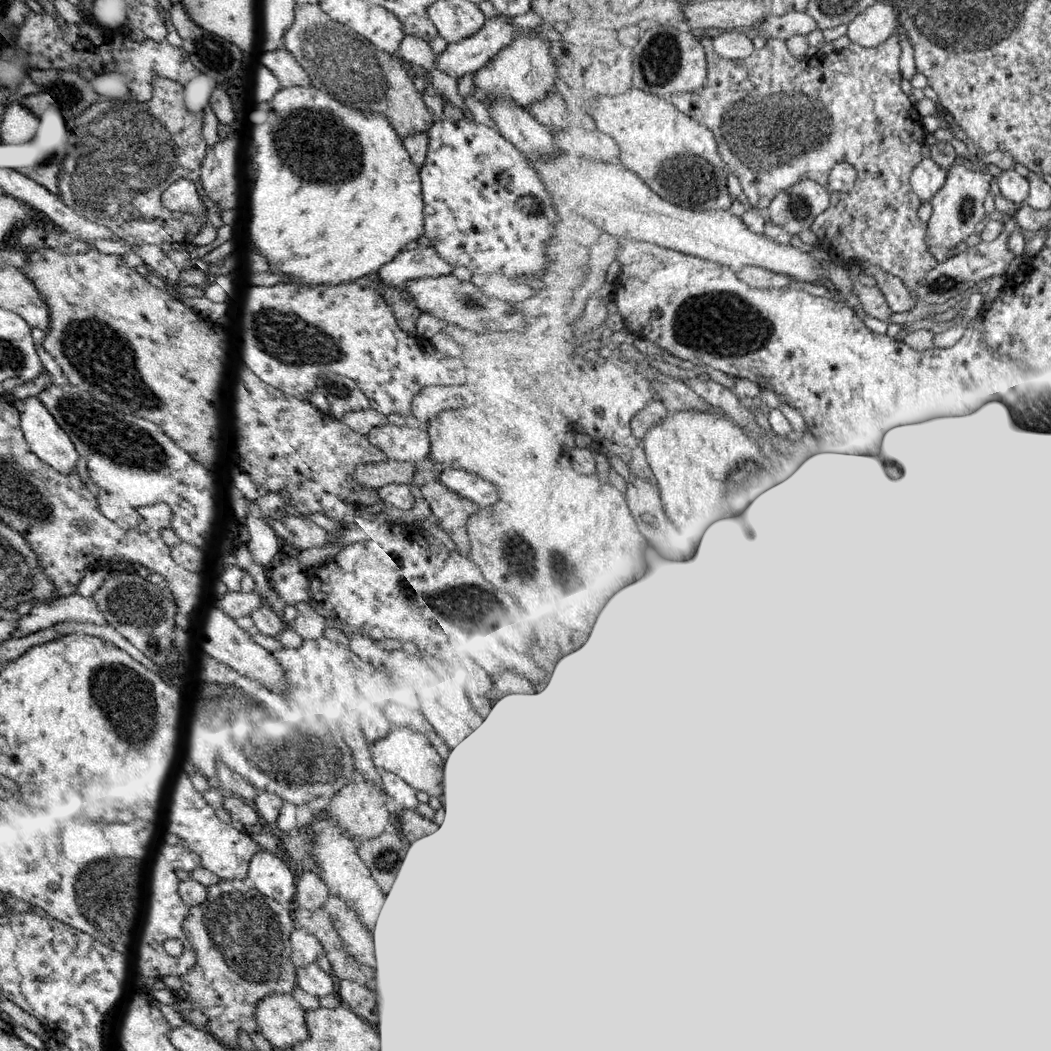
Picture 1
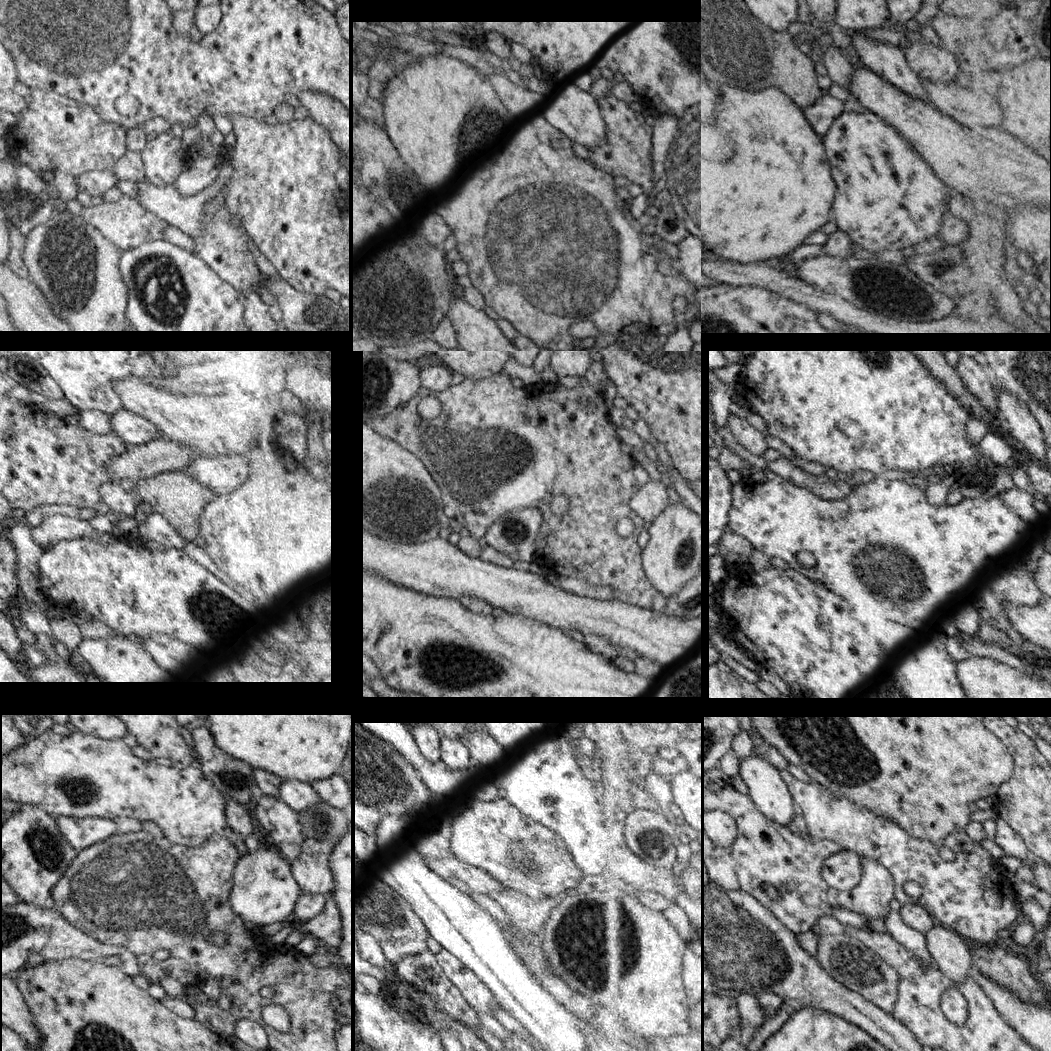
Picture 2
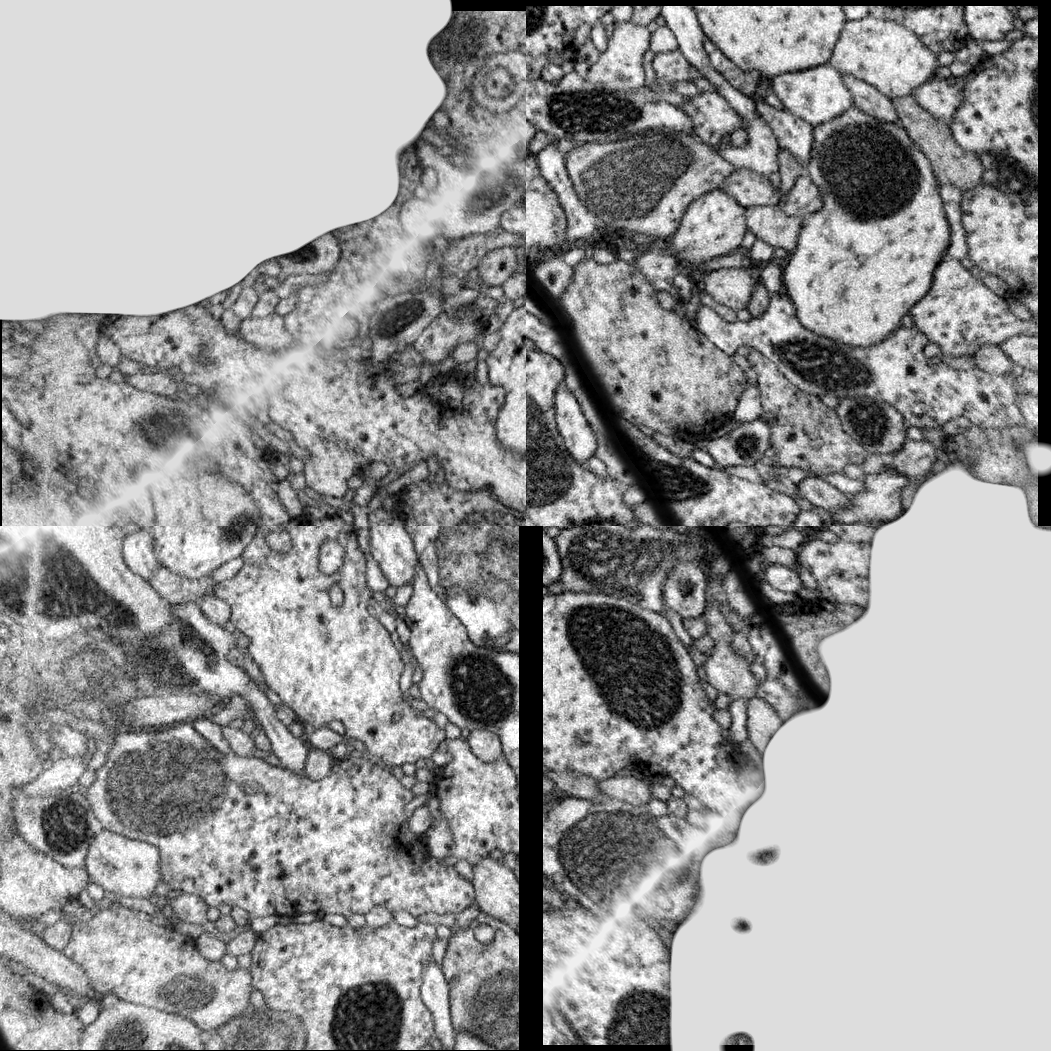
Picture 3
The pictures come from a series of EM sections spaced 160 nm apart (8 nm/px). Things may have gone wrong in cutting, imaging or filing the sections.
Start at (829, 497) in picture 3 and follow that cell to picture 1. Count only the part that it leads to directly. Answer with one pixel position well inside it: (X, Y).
(374, 476)

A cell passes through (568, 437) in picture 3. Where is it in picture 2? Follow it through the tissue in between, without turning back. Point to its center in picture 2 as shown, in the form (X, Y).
(766, 787)

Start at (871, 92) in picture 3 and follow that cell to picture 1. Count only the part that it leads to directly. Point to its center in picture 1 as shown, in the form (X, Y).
(288, 73)

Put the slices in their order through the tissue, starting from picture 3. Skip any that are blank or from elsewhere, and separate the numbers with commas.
3, 1, 2

